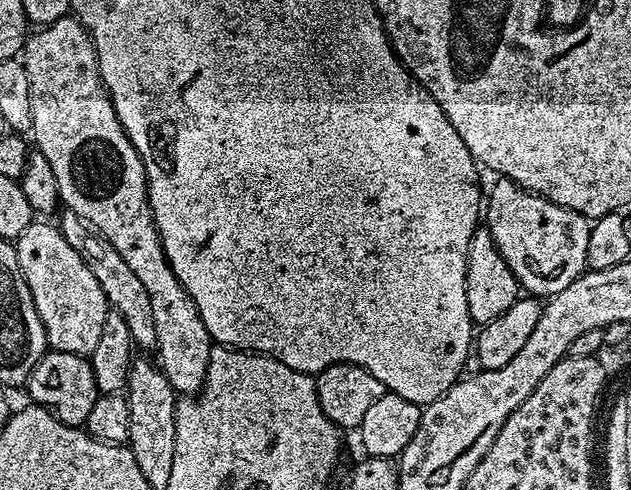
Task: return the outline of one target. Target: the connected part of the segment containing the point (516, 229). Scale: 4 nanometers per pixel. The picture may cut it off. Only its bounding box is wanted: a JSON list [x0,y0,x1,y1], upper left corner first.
[485,176,592,299]

